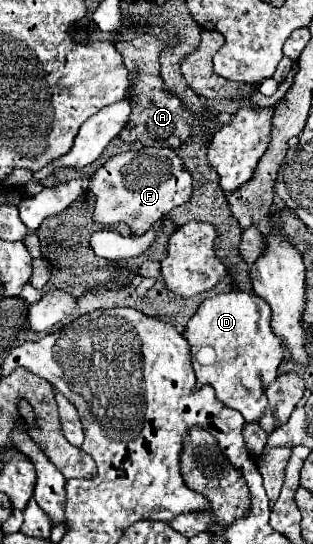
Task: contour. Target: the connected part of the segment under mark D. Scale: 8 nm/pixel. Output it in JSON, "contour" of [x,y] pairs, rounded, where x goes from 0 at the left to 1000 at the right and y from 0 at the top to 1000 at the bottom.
{"contour":[[[732,535],[655,550],[655,557],[642,557],[642,564],[604,586],[585,619],[610,631],[617,678],[636,704],[629,711],[642,715],[649,708],[674,708],[687,715],[693,733],[719,748],[757,752],[789,778],[821,778],[853,748],[847,715],[866,700],[879,700],[885,675],[904,664],[898,623],[866,608],[866,568],[853,568],[853,557],[827,542],[776,539],[776,535]]]}

